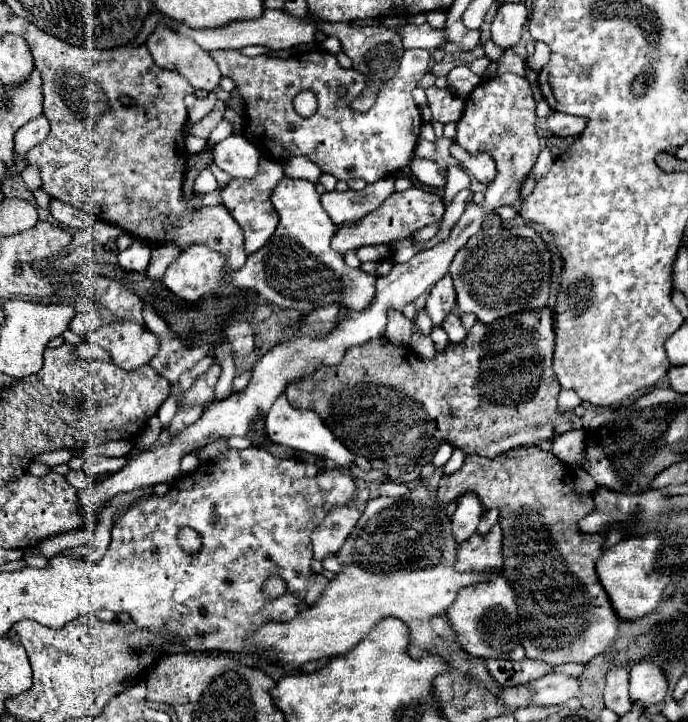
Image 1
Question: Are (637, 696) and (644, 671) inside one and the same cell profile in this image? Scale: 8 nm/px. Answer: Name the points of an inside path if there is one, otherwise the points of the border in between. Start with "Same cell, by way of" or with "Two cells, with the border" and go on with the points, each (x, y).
Same cell, by way of (640, 684)

